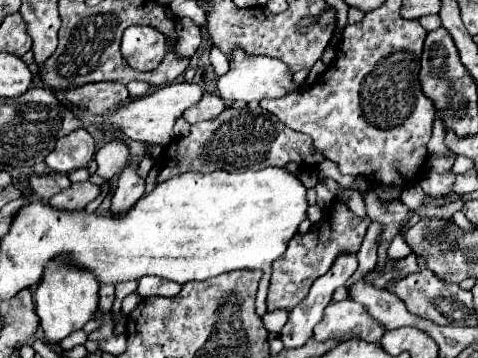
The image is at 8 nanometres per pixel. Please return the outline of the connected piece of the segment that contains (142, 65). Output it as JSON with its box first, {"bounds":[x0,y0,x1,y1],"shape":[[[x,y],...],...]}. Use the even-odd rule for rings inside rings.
{"bounds":[121,27,167,71],"shape":[[[129,27],[123,33],[121,53],[139,71],[151,71],[167,53],[167,39],[153,27]]]}

